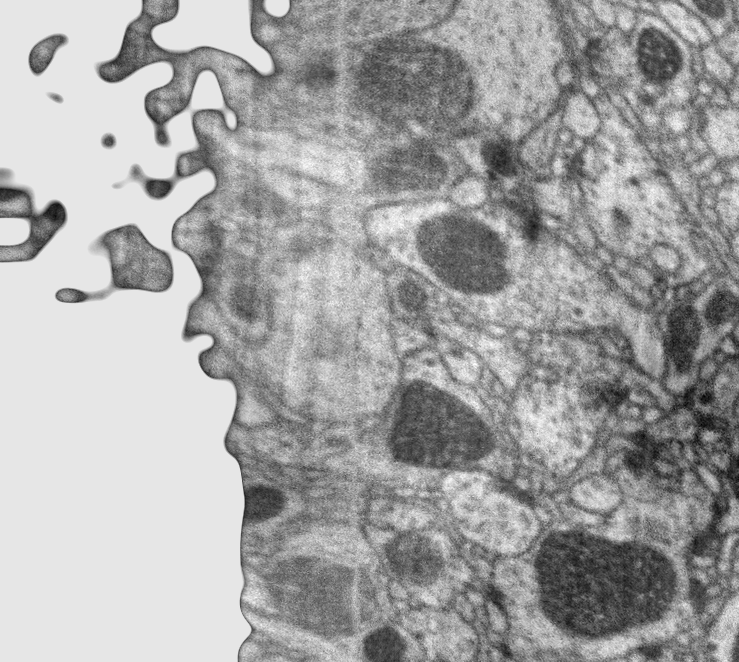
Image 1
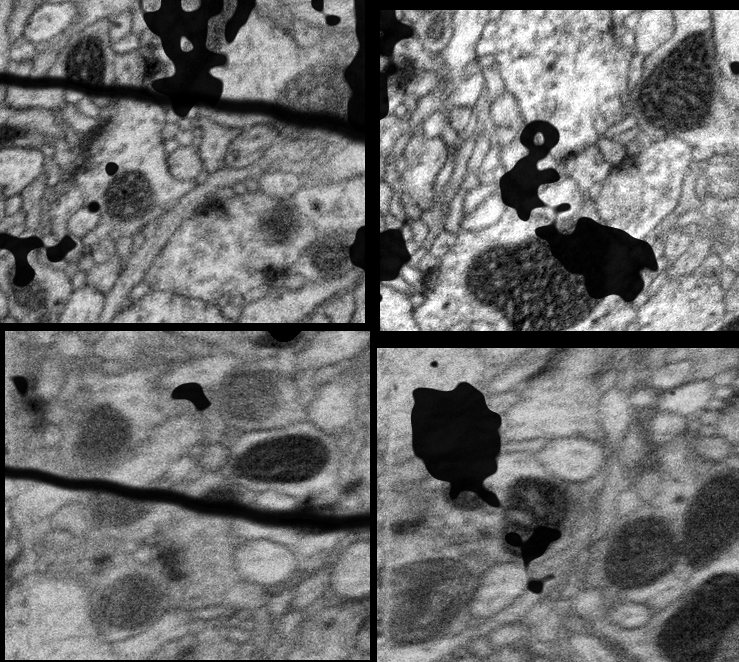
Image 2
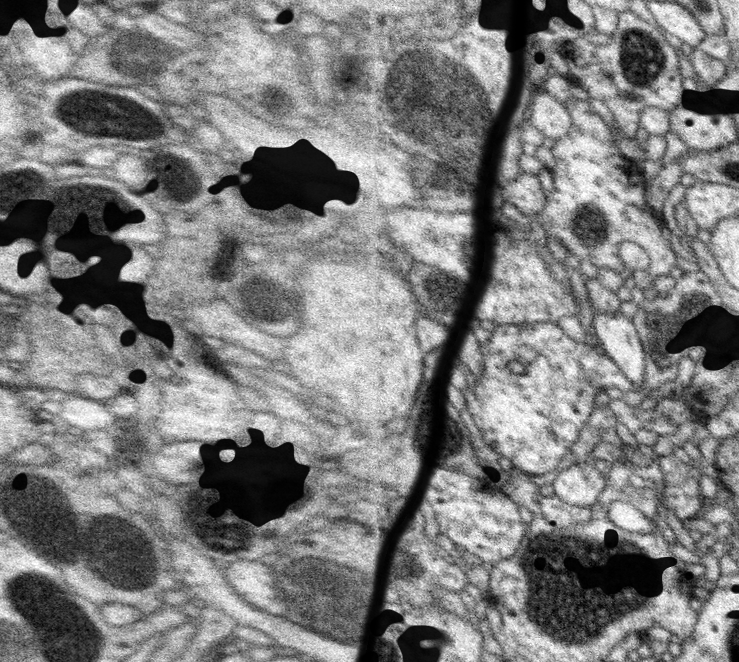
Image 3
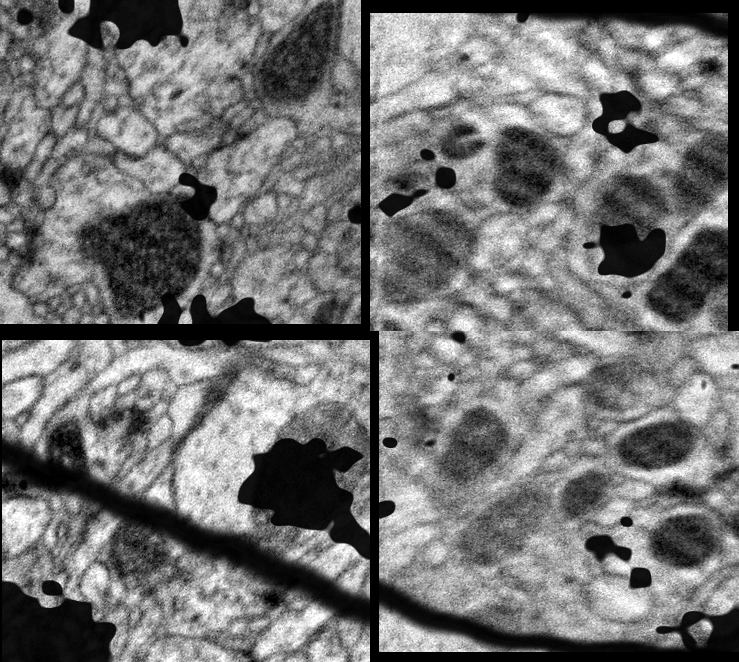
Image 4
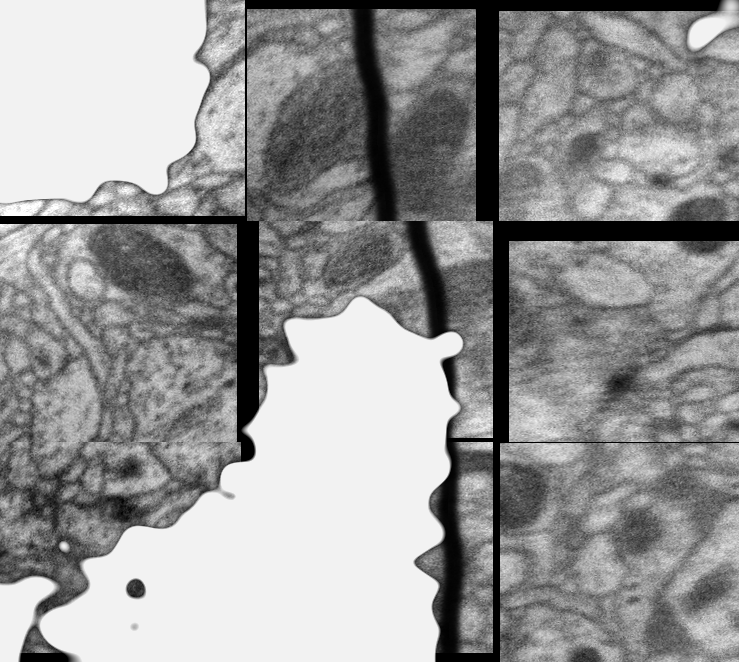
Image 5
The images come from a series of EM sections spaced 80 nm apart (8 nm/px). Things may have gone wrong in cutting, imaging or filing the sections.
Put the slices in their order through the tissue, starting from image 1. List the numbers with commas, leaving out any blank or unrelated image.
1, 3, 2, 4, 5

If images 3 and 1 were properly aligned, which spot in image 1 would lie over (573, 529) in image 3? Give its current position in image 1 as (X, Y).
(590, 535)

